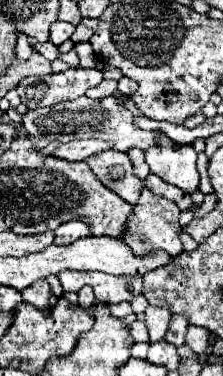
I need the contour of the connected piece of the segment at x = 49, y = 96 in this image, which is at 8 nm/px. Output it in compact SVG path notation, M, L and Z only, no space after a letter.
M69 68L59 74L27 76L17 84L17 94L29 110L53 106L63 100L75 100L103 80L97 68Z

